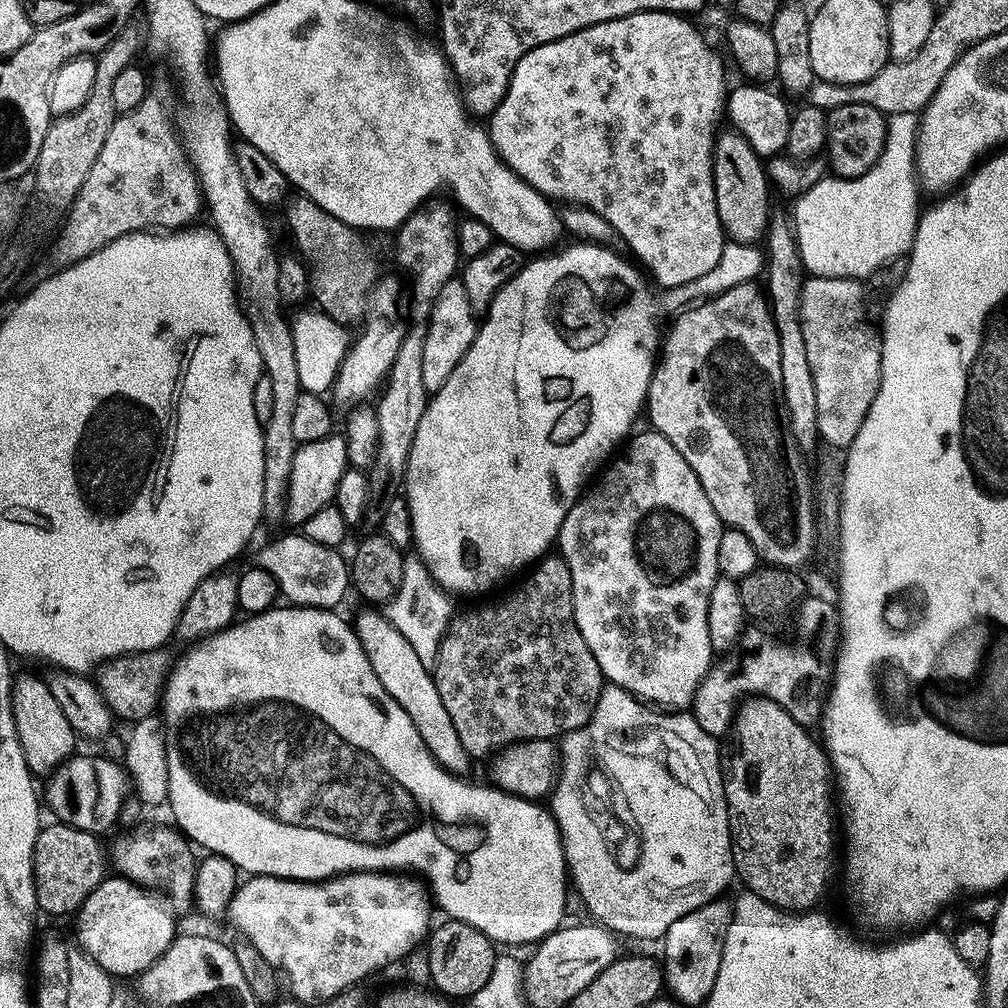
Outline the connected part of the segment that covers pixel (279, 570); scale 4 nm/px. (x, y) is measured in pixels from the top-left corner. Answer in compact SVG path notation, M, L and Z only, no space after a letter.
M297 534L297 536L282 536L274 544L268 544L254 560L255 567L265 568L276 579L276 587L279 595L284 596L289 605L298 608L326 608L329 610L339 609L344 595L350 592L350 564L343 556L343 551L322 546L314 542L309 536Z

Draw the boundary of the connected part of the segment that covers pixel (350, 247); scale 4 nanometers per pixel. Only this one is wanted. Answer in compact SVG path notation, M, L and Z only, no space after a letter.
M303 194L291 195L285 201L283 210L289 230L292 232L295 244L304 251L303 257L307 261L316 262L312 266L311 273L311 297L318 302L317 307L327 313L332 320L345 326L356 325L363 319L367 311L367 305L371 297L372 289L376 286L380 278L378 274L378 264L370 254L361 233L348 224L342 223L340 219L334 218L328 212L322 210L320 206L308 196Z

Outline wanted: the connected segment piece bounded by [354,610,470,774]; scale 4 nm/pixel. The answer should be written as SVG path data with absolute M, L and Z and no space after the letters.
M378 610L368 611L372 612L357 614L356 620L354 619L354 627L358 642L370 662L370 670L374 670L374 674L378 674L378 682L382 682L386 694L390 694L390 698L394 698L394 702L398 702L398 706L402 706L402 710L406 710L406 714L410 714L410 722L414 722L414 730L418 730L418 734L422 734L422 742L426 742L426 750L430 750L432 757L448 772L467 773L464 771L467 770L468 763L470 763L469 754L462 746L462 738L458 738L458 730L454 730L454 724L450 722L446 708L442 706L431 667L424 664L422 658L418 658L418 650L414 650L414 646L410 646L410 642L388 621L387 615Z

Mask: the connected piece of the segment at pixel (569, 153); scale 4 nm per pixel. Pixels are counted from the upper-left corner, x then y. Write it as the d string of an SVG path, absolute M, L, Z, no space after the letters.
M639 12L614 18L610 22L598 22L566 38L546 42L530 50L520 59L518 66L514 66L510 86L490 117L492 144L508 168L514 170L514 174L521 176L534 190L553 201L580 205L604 218L619 234L621 241L628 243L627 251L664 290L693 282L694 279L702 278L704 274L714 270L726 245L726 235L720 224L718 206L715 204L712 153L715 150L718 129L721 127L720 119L723 121L726 116L730 84L724 81L724 64L720 61L719 54L704 41L703 34L688 20L691 19L675 12Z

